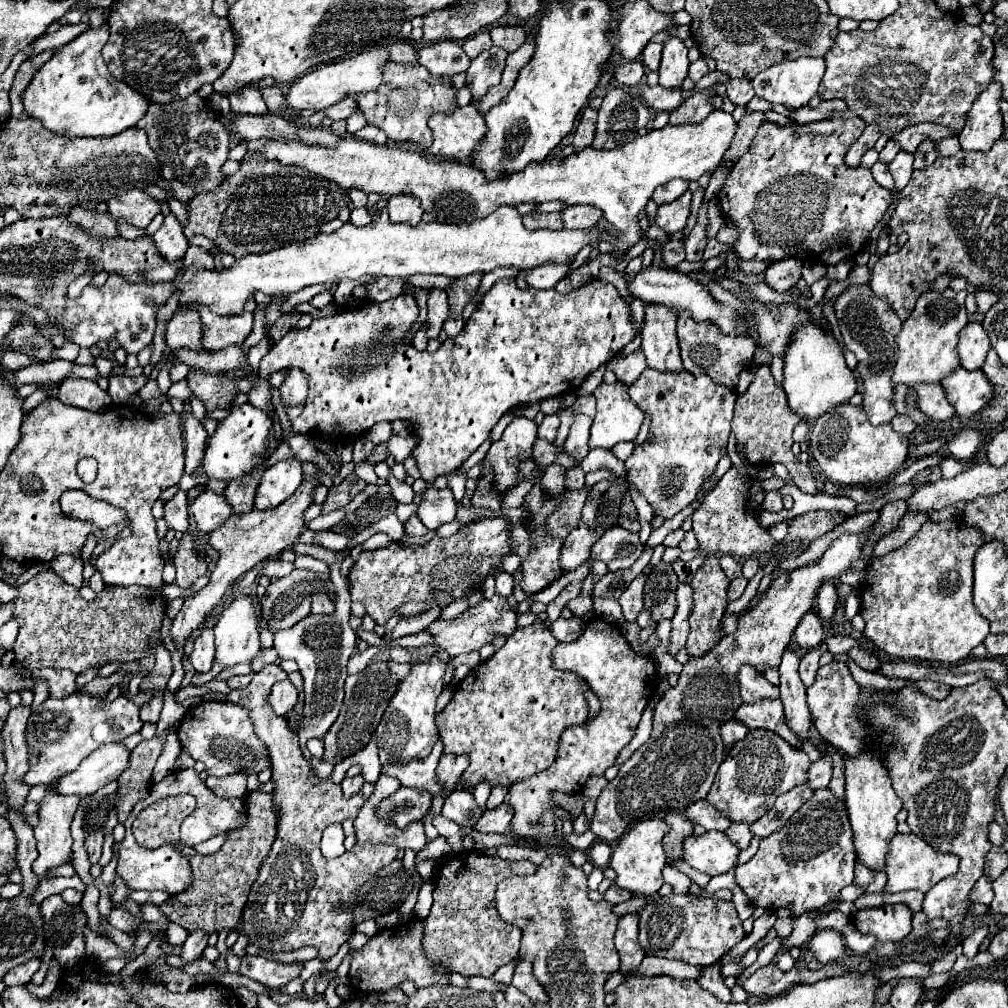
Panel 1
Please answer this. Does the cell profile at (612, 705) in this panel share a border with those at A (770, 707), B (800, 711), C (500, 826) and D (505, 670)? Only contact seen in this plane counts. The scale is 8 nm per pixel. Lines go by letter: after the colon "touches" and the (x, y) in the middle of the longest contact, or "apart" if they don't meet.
A: apart
B: apart
C: touches (512, 816)
D: touches (555, 755)

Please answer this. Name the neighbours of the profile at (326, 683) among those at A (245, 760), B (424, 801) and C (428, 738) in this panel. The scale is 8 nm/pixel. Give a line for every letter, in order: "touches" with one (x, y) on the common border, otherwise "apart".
A: apart
B: apart
C: apart

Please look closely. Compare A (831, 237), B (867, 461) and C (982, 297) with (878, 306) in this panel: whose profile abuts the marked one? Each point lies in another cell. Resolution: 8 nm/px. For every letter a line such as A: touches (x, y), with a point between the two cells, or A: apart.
A: apart
B: touches (869, 419)
C: apart

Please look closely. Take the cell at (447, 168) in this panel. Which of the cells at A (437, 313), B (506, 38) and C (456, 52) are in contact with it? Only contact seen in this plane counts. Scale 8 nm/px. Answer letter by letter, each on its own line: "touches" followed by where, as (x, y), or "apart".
A: apart
B: apart
C: apart

